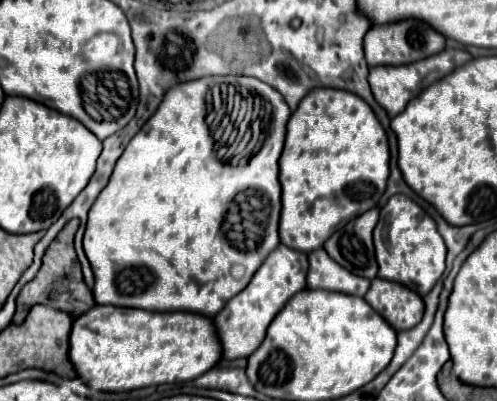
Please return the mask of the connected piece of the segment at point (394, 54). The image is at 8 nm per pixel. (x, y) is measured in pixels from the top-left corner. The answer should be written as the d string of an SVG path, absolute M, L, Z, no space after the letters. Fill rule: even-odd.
M402 20L394 24L384 24L384 26L372 26L364 36L364 54L366 54L368 66L388 66L388 64L400 66L400 64L412 64L442 52L444 42L446 38L440 36L436 30L432 30L428 24L420 20Z

